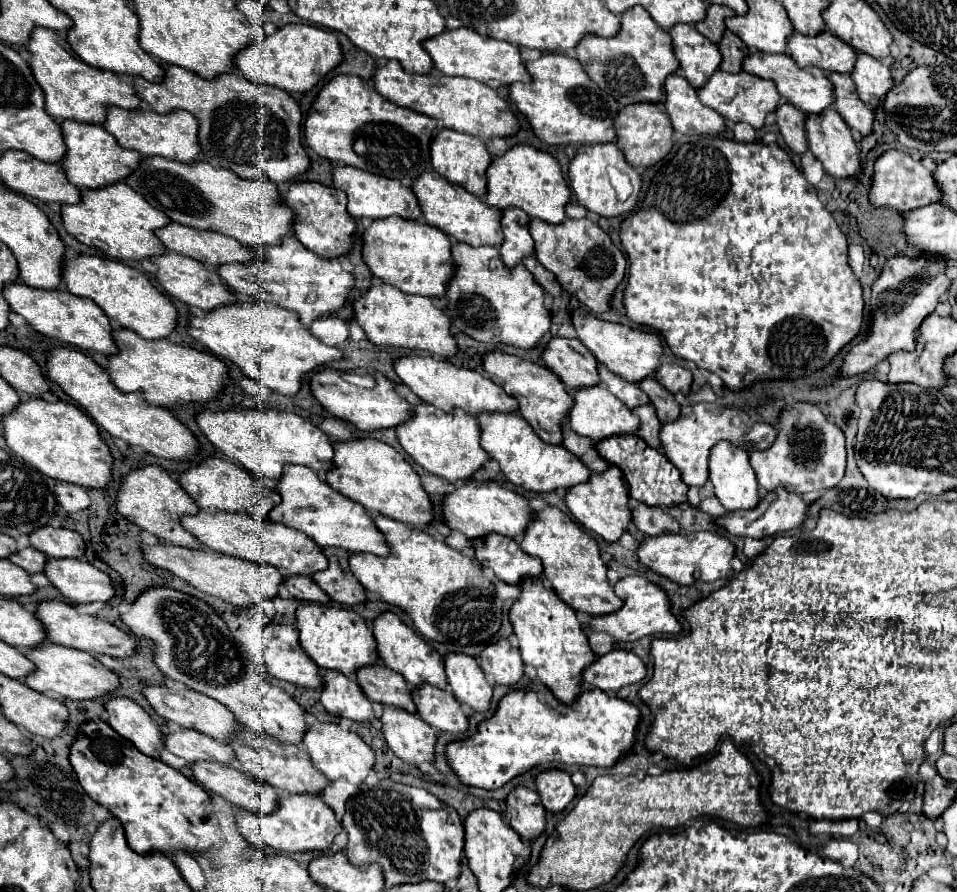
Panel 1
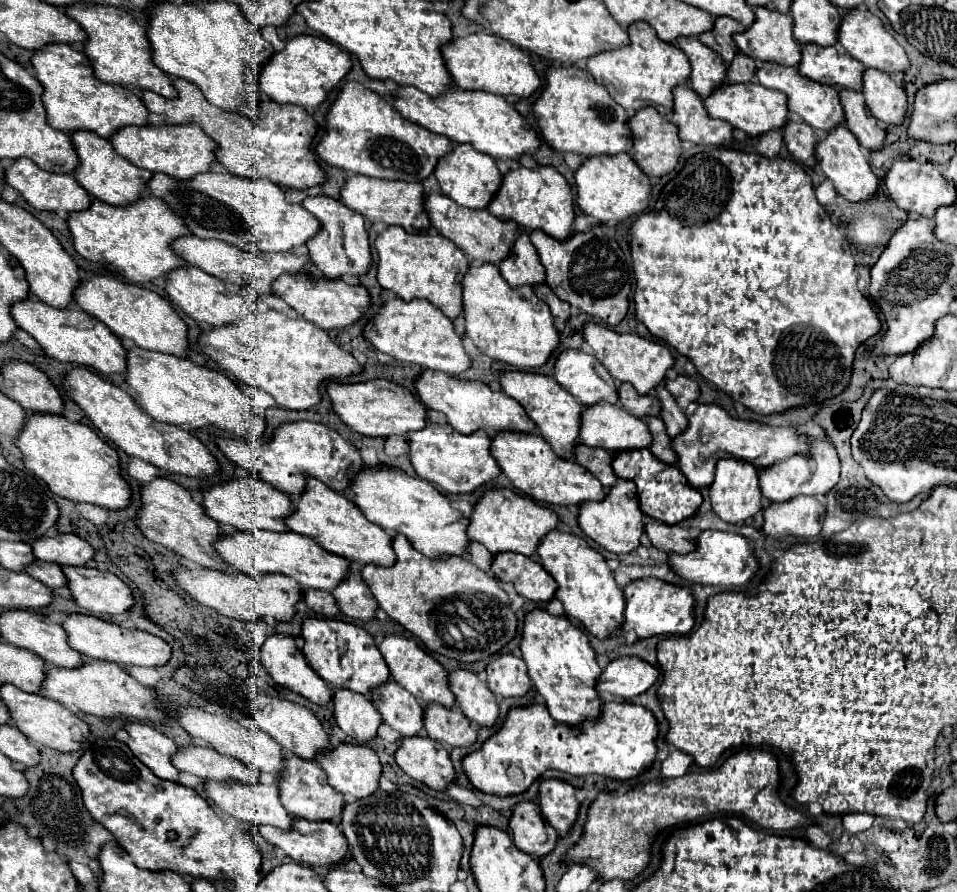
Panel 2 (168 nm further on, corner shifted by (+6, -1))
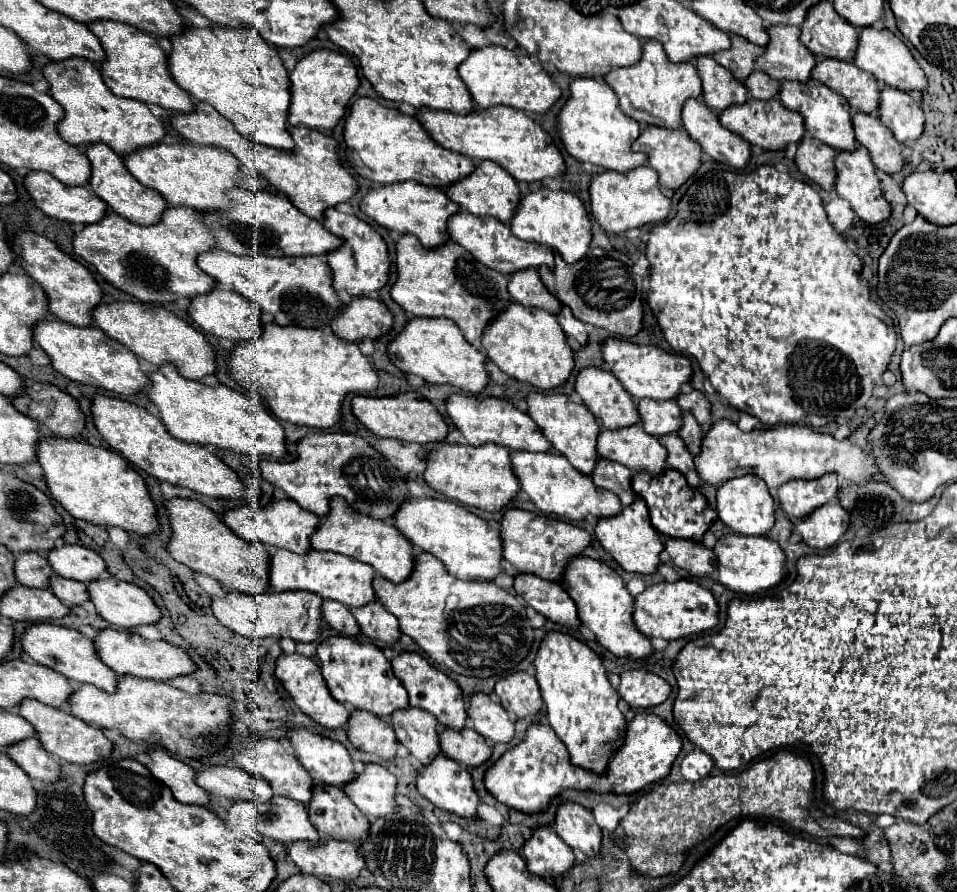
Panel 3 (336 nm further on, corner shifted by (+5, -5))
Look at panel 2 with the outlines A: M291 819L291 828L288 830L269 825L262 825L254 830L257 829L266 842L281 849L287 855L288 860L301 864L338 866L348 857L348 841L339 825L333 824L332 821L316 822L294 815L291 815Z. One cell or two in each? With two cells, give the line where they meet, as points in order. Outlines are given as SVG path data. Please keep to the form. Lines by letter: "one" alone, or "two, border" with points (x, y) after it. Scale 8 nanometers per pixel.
A: one

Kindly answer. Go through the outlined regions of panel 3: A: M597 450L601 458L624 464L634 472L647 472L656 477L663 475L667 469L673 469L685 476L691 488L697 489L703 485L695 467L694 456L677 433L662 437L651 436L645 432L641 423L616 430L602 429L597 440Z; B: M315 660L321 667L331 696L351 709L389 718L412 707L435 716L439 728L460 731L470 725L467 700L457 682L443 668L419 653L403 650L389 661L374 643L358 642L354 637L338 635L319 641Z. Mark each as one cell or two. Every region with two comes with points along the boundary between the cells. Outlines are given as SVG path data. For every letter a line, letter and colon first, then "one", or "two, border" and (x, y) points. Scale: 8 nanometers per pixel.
A: two, border (658, 437), (658, 441), (667, 453), (666, 463), (668, 468)
B: two, border (392, 661), (391, 669), (406, 690), (410, 706)

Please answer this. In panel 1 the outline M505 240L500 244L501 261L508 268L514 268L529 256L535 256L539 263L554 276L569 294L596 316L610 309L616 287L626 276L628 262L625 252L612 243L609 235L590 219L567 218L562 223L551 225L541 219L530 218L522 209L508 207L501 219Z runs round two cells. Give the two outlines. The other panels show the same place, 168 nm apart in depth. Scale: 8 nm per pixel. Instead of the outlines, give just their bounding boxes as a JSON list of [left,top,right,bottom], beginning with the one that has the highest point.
[[500,207,535,268],[529,218,628,316]]

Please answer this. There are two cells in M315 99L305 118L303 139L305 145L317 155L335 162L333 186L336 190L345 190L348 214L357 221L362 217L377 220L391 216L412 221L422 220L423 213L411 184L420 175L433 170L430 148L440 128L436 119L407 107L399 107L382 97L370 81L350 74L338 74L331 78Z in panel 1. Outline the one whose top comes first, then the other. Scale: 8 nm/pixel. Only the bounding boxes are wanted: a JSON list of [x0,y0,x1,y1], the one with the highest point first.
[[302,74,440,186],[332,165,423,221]]

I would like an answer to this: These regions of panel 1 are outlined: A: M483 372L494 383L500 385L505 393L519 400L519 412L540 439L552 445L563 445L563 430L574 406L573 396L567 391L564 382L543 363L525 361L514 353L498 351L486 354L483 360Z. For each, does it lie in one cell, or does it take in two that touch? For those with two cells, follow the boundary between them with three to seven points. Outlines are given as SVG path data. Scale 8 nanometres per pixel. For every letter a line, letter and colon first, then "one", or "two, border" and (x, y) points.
A: one

